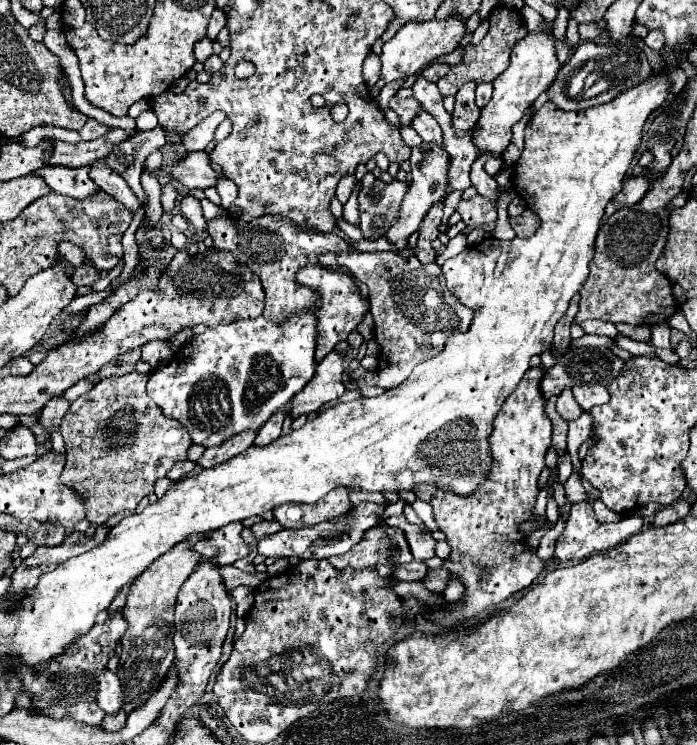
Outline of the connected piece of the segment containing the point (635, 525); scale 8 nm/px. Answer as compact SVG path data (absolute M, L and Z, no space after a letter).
M586 501L575 503L571 507L564 531L556 541L554 555L562 563L580 563L594 553L602 553L602 551L610 551L612 547L618 547L630 535L638 533L642 529L642 523L644 523L642 517L626 517L626 519L620 519L618 523L599 523L590 503Z

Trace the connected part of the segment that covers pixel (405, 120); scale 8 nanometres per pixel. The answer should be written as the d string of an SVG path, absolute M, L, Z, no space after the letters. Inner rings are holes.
M392 97L390 103L388 103L388 109L392 109L398 119L400 119L400 127L406 127L412 123L414 115L422 109L422 105L416 101L416 99L400 99L400 97Z

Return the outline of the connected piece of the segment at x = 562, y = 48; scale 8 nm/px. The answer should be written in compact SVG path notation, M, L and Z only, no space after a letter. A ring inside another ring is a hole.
M552 36L552 39L554 39L554 46L556 47L556 55L561 68L568 61L567 60L569 58L568 55L573 52L573 48L571 48L567 44L566 40L561 41L556 39L554 36Z

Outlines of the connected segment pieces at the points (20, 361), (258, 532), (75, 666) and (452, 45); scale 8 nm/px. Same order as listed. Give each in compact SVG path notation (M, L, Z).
M26 355L12 361L12 375L28 375L32 369L34 369L34 365L30 363L30 359Z
M264 519L264 521L256 523L256 525L252 525L252 531L254 531L256 539L262 539L262 537L266 537L270 533L278 533L280 529L282 529L282 525L276 519Z
M108 617L102 623L96 623L90 633L82 635L64 655L56 657L50 667L36 675L30 667L22 667L20 675L22 681L26 683L26 691L34 695L34 709L38 713L50 715L54 719L62 719L62 717L72 717L78 719L82 723L88 725L100 725L100 721L104 719L104 711L96 705L96 691L98 691L98 681L96 677L100 675L100 671L106 667L108 659L114 655L116 643L120 641L120 637L124 635L126 627L124 623L116 623L108 621Z
M450 15L446 19L430 19L428 23L406 23L382 49L382 79L386 83L410 77L422 71L432 59L452 53L466 33L466 19L460 15Z

